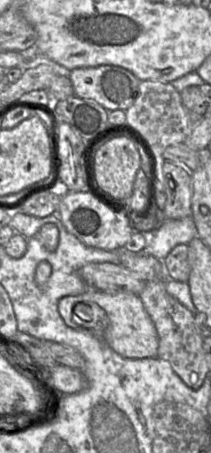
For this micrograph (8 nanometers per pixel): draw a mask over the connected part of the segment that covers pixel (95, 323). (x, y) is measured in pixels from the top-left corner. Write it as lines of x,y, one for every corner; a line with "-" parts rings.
89,288
83,294
61,298
58,302
58,312
68,327
93,333
122,357
157,357
157,331
138,295
130,292
107,293

